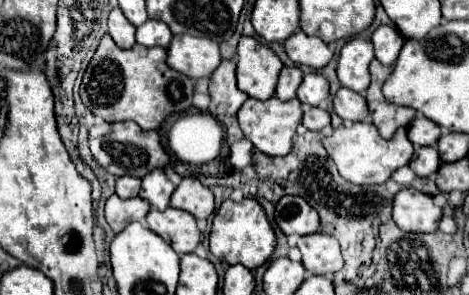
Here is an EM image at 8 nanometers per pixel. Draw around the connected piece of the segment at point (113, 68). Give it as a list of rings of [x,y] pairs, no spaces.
[[[104,35],[88,69],[84,71],[80,97],[82,103],[104,121],[134,121],[142,129],[158,129],[172,113],[182,113],[192,105],[194,83],[166,67],[164,47],[142,47],[134,43],[132,49],[120,49],[110,35]]]

